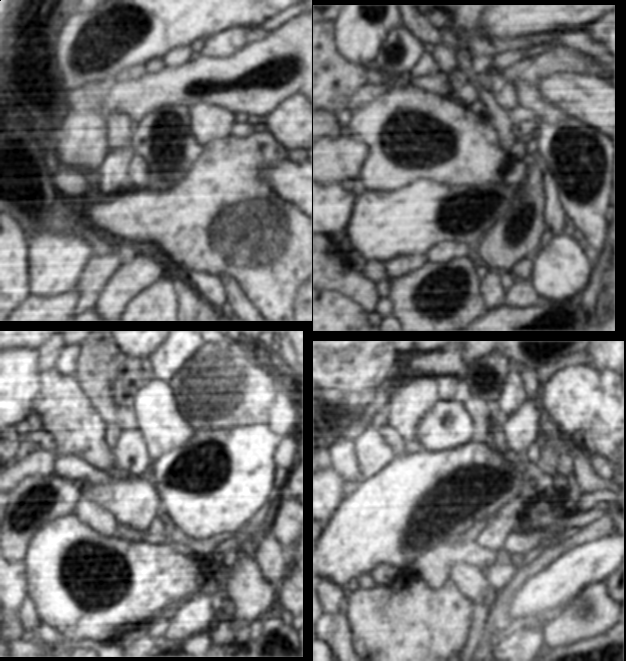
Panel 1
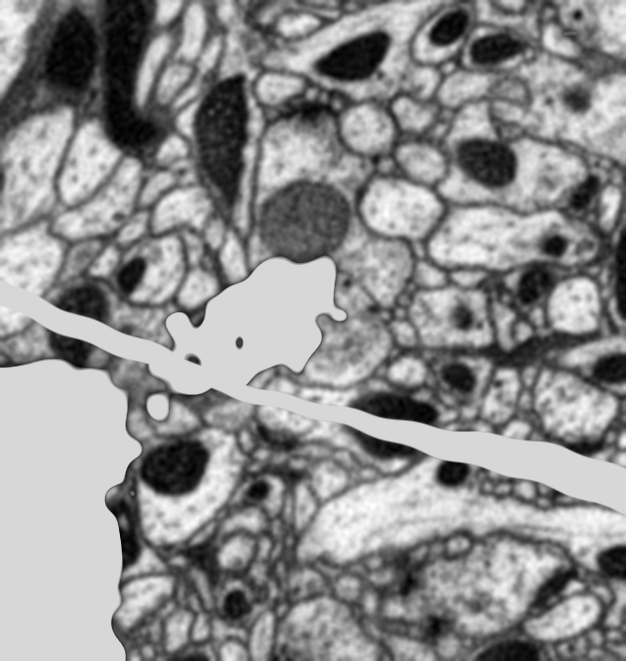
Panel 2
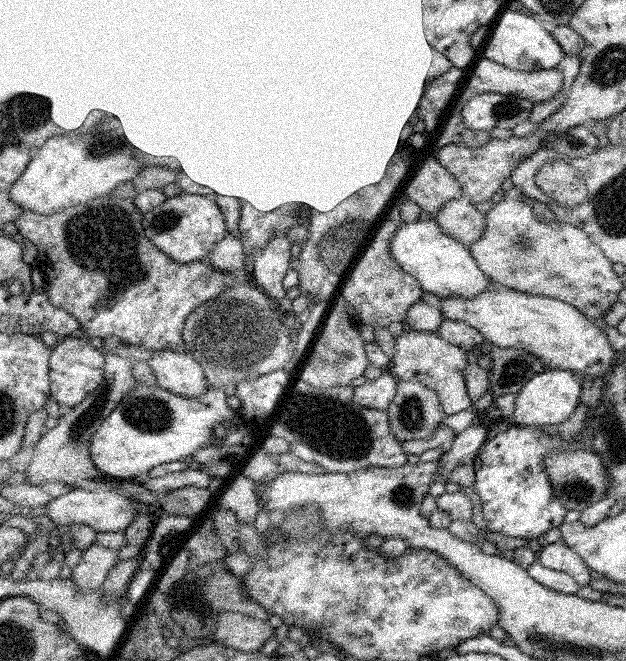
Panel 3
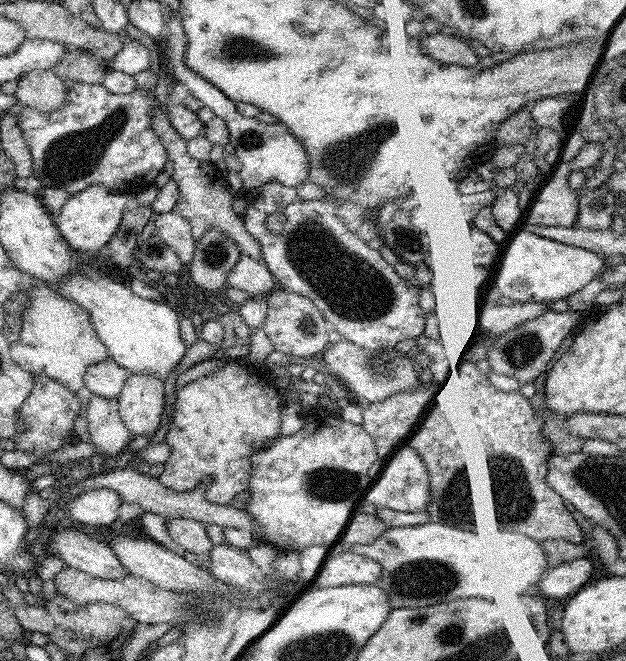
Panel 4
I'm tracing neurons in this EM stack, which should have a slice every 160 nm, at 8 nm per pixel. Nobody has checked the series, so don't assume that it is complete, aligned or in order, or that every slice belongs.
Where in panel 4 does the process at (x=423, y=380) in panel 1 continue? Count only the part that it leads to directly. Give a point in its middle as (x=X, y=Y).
(x=253, y=277)

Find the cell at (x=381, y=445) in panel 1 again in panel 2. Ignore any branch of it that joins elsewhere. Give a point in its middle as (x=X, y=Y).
(x=326, y=476)

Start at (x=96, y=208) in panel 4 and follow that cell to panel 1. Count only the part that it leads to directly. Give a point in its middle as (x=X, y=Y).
(x=561, y=269)

